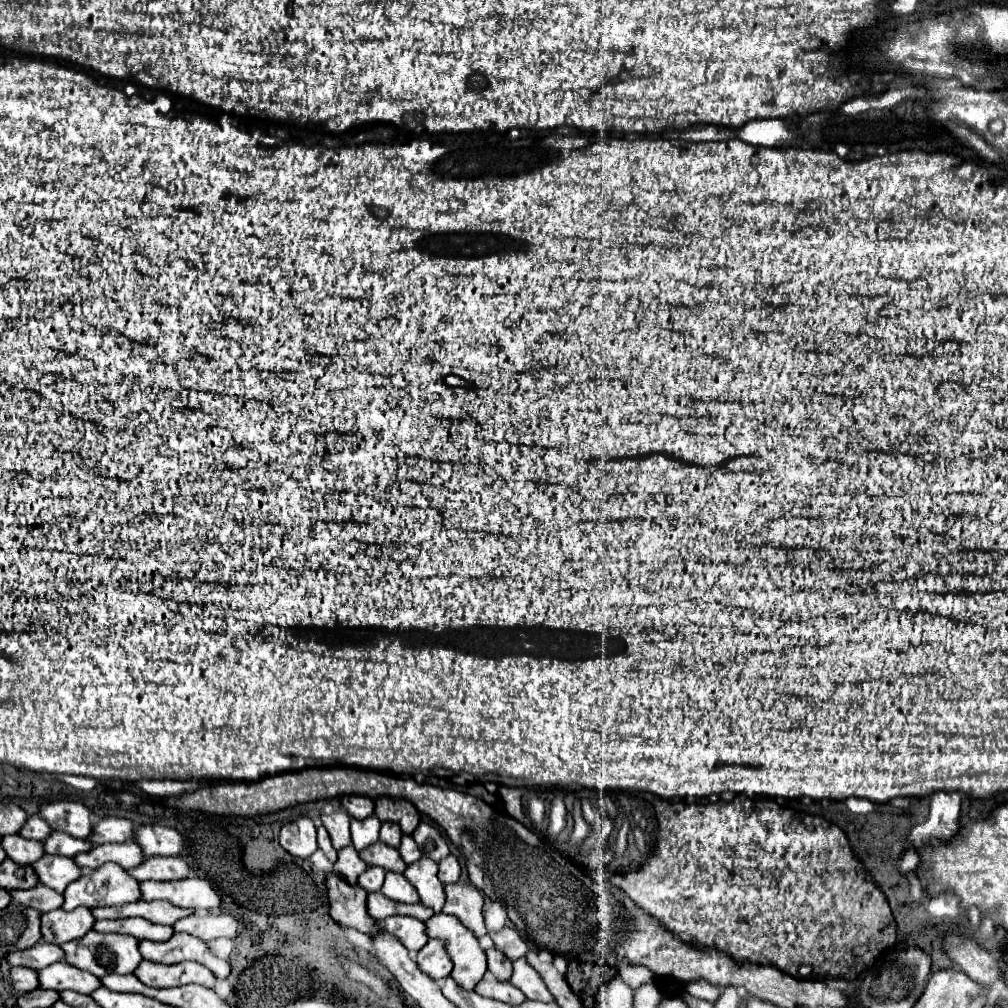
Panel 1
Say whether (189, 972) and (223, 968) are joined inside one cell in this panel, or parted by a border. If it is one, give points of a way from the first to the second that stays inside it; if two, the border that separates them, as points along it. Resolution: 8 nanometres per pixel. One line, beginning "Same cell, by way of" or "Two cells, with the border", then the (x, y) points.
Two cells, with the border (143, 960), (166, 965), (193, 961), (201, 963), (217, 977)

